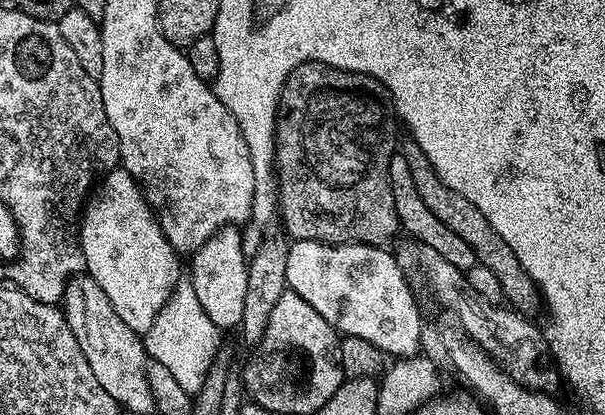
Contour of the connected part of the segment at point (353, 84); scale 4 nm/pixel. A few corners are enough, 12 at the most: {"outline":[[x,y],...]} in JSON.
{"outline":[[305,60],[276,105],[291,241],[389,245],[399,125],[370,76]]}

